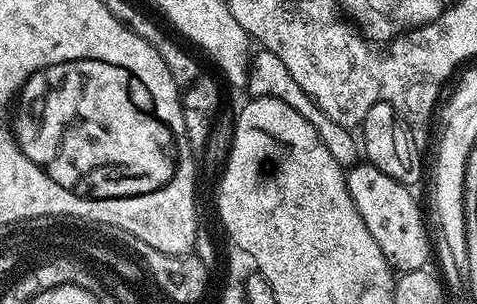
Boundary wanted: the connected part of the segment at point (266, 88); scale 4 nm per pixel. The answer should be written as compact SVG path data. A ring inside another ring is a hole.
M263 50L257 51L257 53L257 56L255 53L248 62L246 92L249 93L247 95L252 98L257 96L278 98L282 102L286 102L286 106L294 106L294 110L298 110L298 114L302 114L302 118L306 118L306 122L310 122L310 126L314 126L314 130L318 130L326 150L330 150L330 154L334 154L334 162L338 162L340 167L345 170L357 163L361 159L362 148L353 129L343 128L341 124L334 122L334 118L330 118L330 114L326 114L320 109L316 105L316 101L310 98L310 94L306 94L306 90L302 90L302 86L298 86L298 82L294 82L294 77L290 75L290 70L286 70L286 66L282 63L282 58L278 58L278 54L270 54Z

